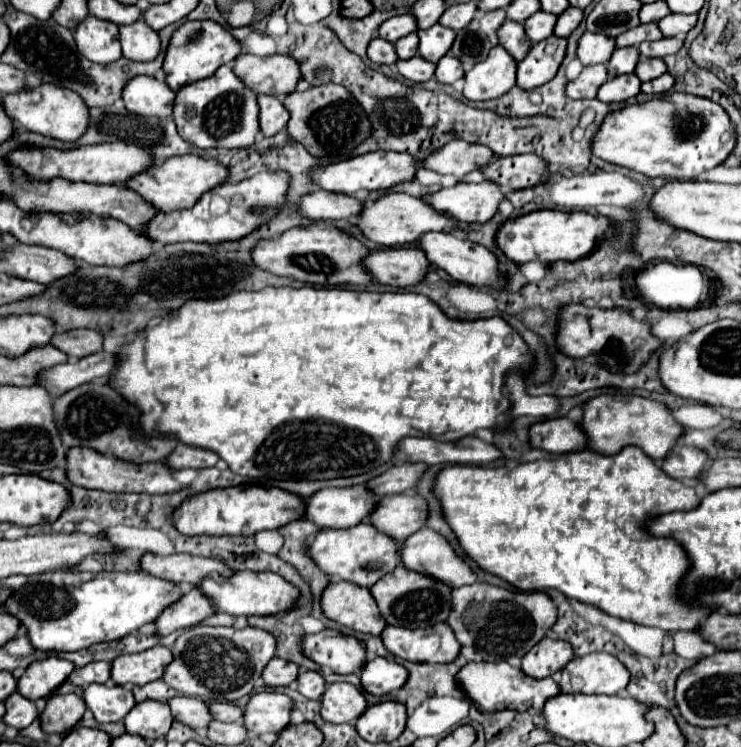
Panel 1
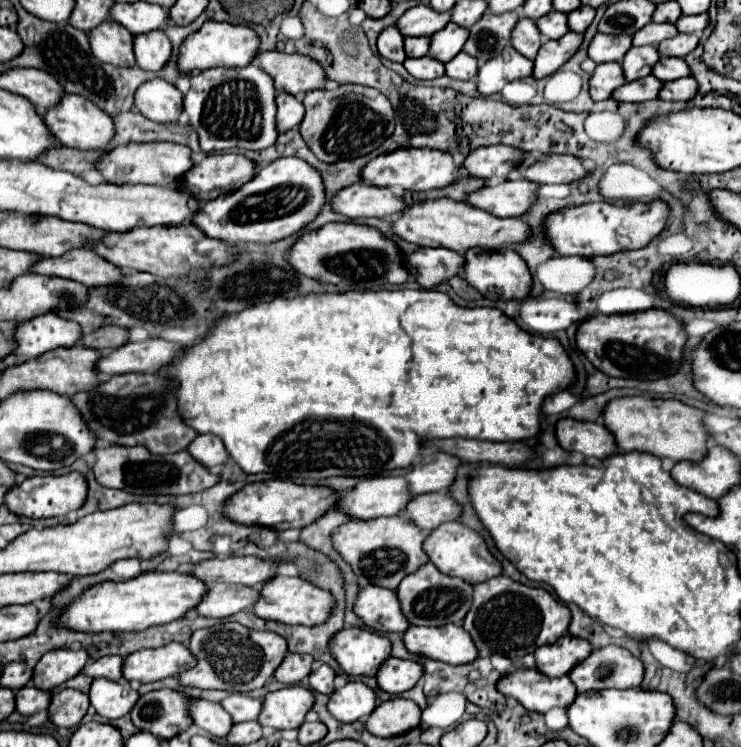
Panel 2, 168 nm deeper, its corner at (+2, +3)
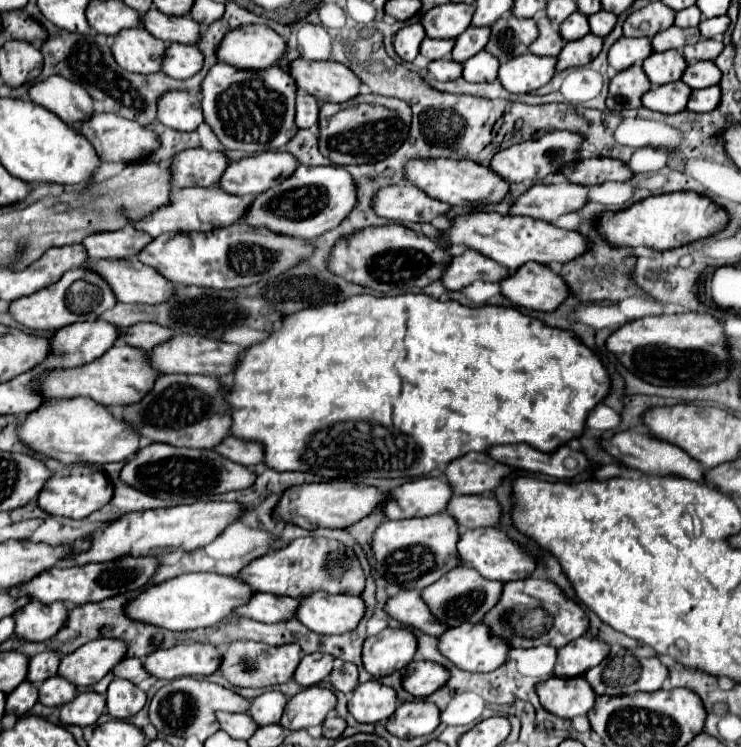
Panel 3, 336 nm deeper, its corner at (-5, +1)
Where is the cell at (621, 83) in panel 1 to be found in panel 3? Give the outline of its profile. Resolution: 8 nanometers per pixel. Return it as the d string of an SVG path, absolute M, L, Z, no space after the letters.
M671 82L663 86L655 86L649 94L643 94L643 106L663 114L675 114L685 110L691 88L683 82Z

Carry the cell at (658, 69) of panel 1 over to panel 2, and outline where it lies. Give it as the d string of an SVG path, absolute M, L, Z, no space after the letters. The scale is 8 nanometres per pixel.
M660 58L652 74L662 82L672 82L684 76L692 76L692 70L684 58Z

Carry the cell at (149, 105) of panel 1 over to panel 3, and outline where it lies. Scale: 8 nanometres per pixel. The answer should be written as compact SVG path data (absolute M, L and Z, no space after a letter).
M169 90L157 102L157 120L167 128L191 132L203 122L201 100L183 90Z

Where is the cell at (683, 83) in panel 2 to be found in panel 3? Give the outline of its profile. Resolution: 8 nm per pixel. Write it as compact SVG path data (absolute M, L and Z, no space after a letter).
M709 86L701 90L693 90L691 98L687 102L687 110L691 112L711 112L717 108L721 100L721 90L719 86Z

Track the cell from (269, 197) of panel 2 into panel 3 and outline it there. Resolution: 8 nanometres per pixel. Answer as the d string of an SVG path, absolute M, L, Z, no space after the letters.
M299 164L287 180L257 194L253 198L247 218L239 222L251 224L253 228L267 228L279 236L293 236L301 240L315 240L323 232L335 228L357 204L355 182L351 174L337 166L305 166Z

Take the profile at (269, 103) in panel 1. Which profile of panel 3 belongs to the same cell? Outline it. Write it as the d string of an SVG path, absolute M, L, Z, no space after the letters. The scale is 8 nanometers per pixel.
M297 92L297 104L295 104L295 124L297 128L311 128L317 124L319 114L319 102L311 98L311 94Z

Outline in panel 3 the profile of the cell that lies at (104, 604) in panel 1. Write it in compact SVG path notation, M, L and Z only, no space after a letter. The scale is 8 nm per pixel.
M181 574L165 582L153 584L137 594L123 608L133 622L147 622L165 630L205 628L229 616L237 606L247 602L251 590L241 580L221 574Z

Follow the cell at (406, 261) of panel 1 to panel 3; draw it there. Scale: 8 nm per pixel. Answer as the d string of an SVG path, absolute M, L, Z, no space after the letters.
M467 250L459 256L453 256L449 264L445 264L445 270L441 274L441 284L447 290L459 290L473 280L487 280L487 282L499 282L507 276L507 268L499 266L497 262L485 258L483 254L477 254L475 250Z

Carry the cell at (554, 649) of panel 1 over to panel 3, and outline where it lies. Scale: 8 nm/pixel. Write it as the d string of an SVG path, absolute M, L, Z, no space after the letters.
M581 636L571 644L557 650L555 676L557 678L575 678L585 674L589 668L597 666L609 654L609 646L601 640L591 640Z

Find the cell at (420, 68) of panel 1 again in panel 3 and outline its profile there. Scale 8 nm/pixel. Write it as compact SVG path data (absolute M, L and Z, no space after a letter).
M441 58L441 60L433 60L429 62L427 70L439 80L439 82L449 82L449 80L457 80L461 76L461 64L451 60L451 58Z

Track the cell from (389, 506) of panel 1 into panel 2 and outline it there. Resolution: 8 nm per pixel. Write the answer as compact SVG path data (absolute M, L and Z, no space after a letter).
M446 492L420 494L410 500L402 516L408 516L420 530L432 532L442 522L458 520L462 514L460 504Z

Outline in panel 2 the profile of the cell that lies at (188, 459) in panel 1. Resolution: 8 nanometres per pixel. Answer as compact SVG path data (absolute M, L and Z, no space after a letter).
M200 434L190 446L188 452L196 458L202 460L202 464L206 466L224 466L230 458L230 454L226 452L222 440L214 434Z

